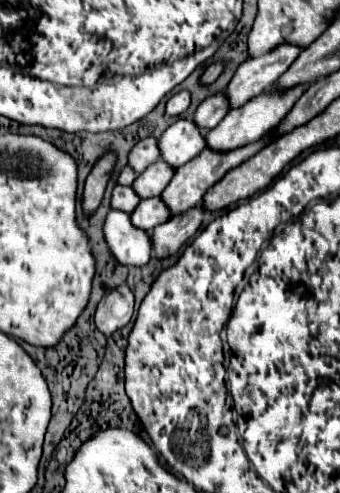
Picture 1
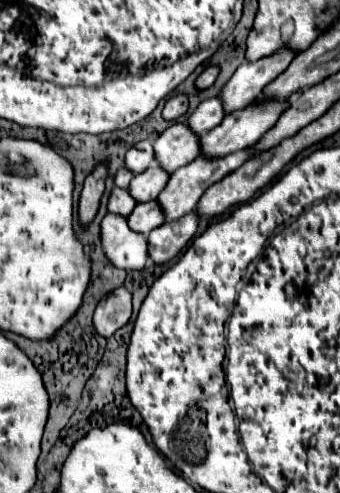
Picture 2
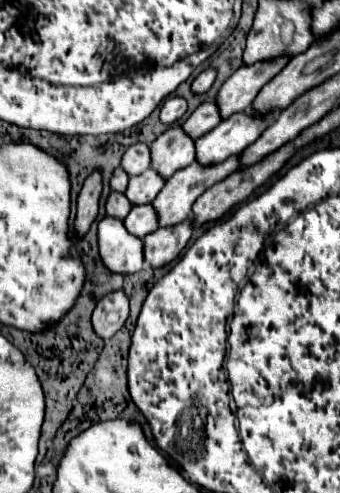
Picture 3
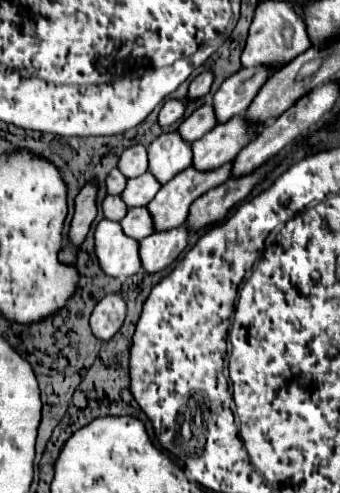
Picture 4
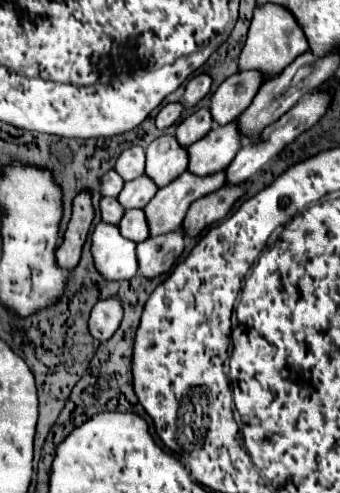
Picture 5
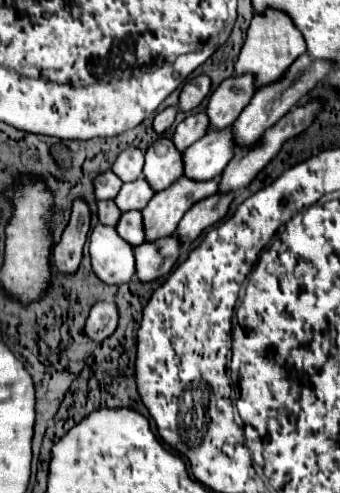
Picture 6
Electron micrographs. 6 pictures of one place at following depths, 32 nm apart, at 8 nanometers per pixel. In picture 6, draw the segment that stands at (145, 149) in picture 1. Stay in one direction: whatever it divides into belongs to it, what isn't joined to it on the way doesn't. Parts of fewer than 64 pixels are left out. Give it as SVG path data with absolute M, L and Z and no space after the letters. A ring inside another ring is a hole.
M128 148L124 150L116 162L112 164L112 172L122 180L122 182L134 182L142 176L144 168L144 152L138 148Z

